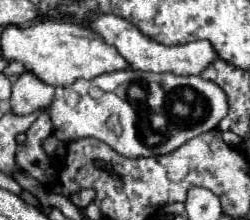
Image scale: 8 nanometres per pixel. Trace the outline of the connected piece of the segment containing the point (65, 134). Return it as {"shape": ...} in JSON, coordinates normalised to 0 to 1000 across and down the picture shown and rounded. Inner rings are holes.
{"shape":[[[476,318],[404,336],[380,364],[308,364],[292,391],[260,400],[244,445],[204,455],[188,509],[212,555],[212,609],[244,645],[364,618],[436,655],[484,709],[516,718],[644,709],[692,691],[732,645],[796,618],[804,600],[868,582],[876,545],[892,545],[892,527],[908,518],[908,436],[868,382],[844,382],[804,345]],[[660,409],[780,409],[780,418],[660,418]],[[612,518],[644,518],[652,555],[604,555]],[[436,527],[476,536],[492,573],[484,618],[428,573]],[[564,555],[580,555],[580,573],[604,573],[612,600],[564,600]]]}

